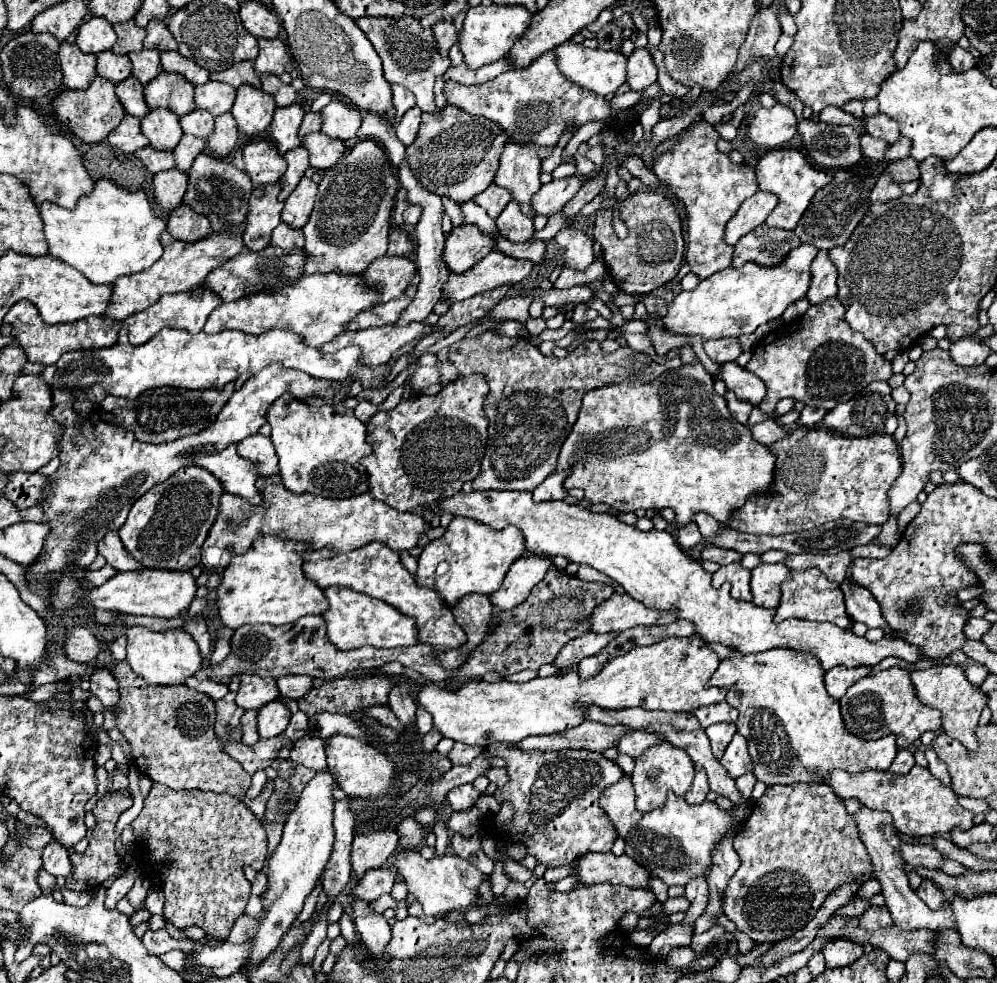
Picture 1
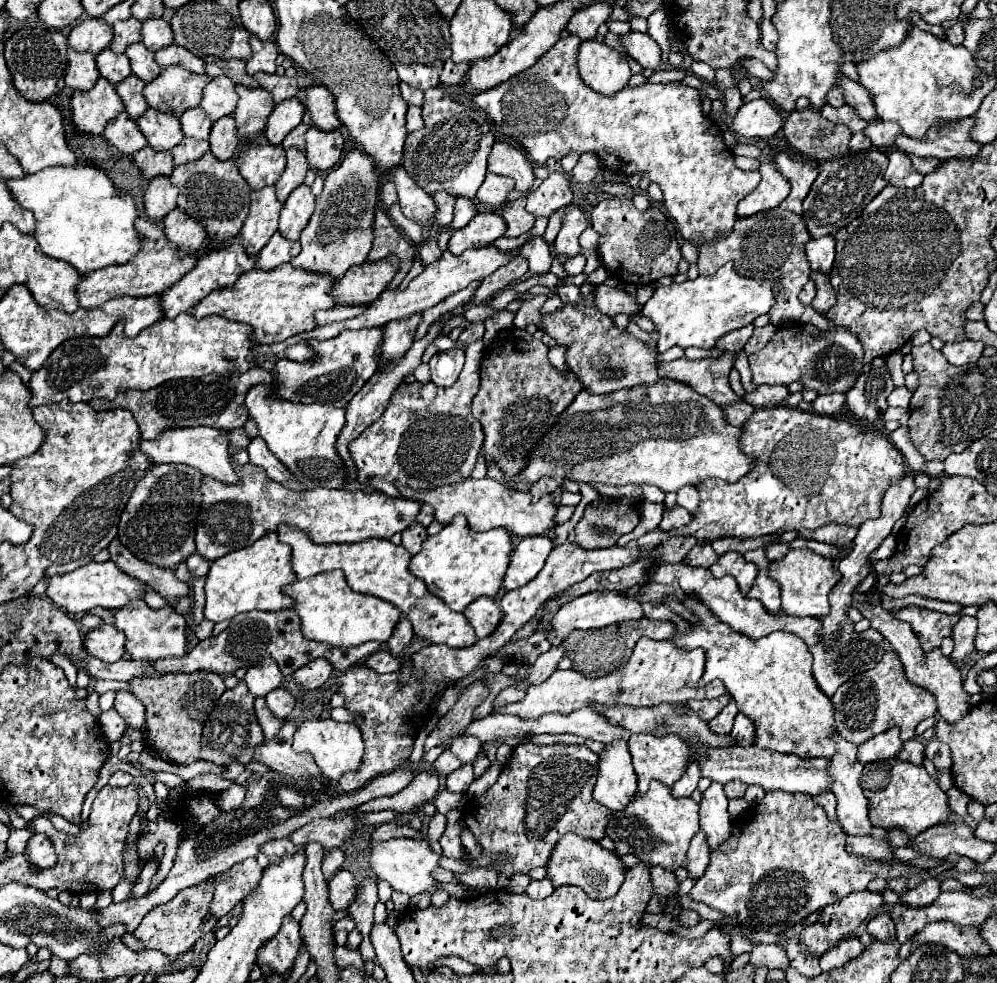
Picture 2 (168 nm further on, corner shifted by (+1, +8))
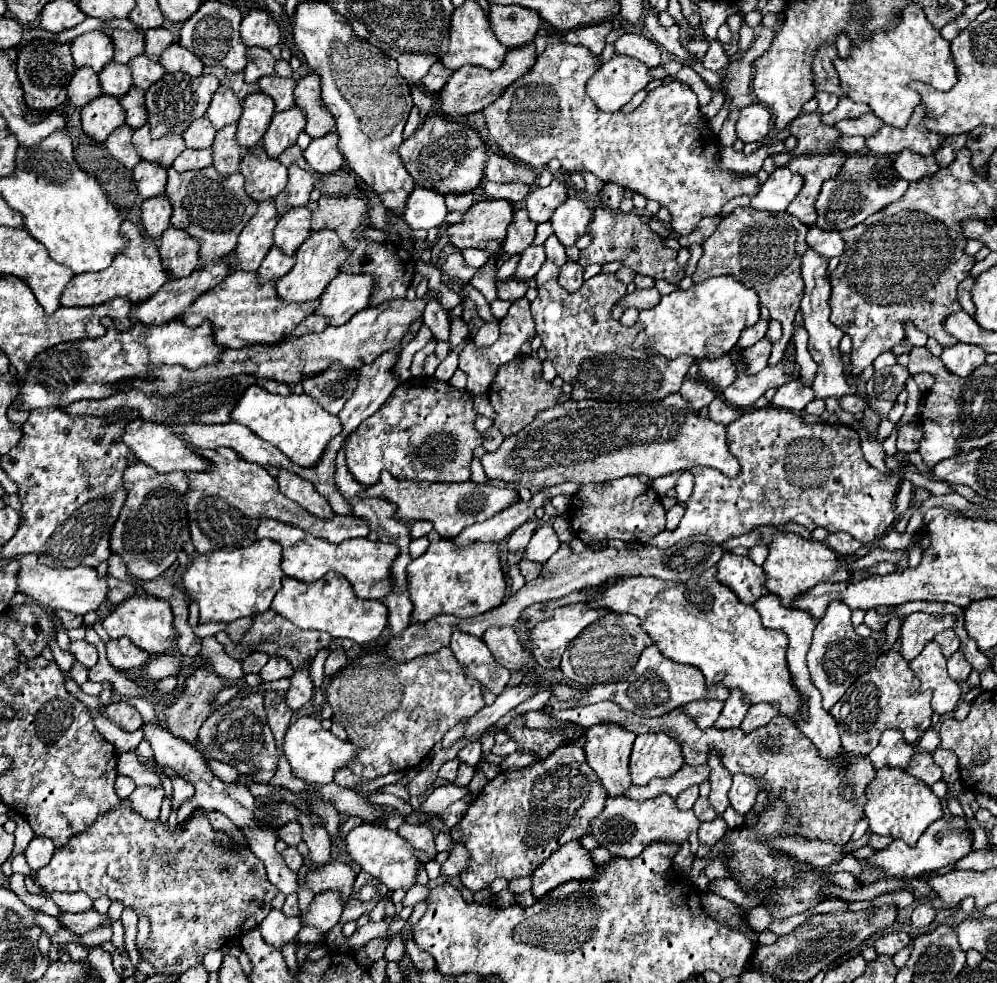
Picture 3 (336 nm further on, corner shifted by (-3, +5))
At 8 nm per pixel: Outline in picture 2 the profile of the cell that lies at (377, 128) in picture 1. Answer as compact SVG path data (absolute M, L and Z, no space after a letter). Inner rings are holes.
M398 167L394 171L394 183L398 189L398 199L400 199L400 209L402 213L416 221L418 225L428 225L436 213L436 203L432 195L424 193L404 171L404 167Z

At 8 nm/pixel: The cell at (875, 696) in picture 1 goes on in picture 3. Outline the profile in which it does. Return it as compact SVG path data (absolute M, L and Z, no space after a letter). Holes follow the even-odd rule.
M888 650L878 658L876 666L870 672L862 674L848 688L848 692L840 698L840 702L836 702L830 708L830 714L834 716L840 728L844 748L848 748L848 752L866 756L878 744L880 734L888 728L902 730L906 742L914 744L932 724L930 718L934 710L930 706L930 700L932 692L920 688L920 680L912 674L902 654Z

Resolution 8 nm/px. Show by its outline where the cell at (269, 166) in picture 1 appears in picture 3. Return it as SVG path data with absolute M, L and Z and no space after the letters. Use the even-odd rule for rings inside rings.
M262 146L252 148L240 162L240 172L246 178L246 192L250 198L276 198L286 188L286 166L270 158Z

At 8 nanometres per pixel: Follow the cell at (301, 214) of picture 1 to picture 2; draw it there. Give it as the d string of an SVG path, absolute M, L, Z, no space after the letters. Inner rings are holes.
M300 185L292 191L280 211L280 225L278 233L290 241L298 241L304 225L308 225L314 213L314 195L310 187Z

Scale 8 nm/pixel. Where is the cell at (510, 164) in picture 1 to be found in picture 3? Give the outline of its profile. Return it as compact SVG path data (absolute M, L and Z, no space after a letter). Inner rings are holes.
M492 154L488 158L484 176L486 176L486 180L492 180L492 182L524 182L528 186L532 186L536 180L536 176L530 168L514 164L512 160L508 160L506 156L500 156L500 154Z

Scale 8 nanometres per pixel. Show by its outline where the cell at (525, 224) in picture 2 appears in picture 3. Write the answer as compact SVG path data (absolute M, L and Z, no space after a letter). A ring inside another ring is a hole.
M526 208L516 210L514 218L508 226L508 234L502 244L502 250L508 254L522 254L524 248L528 248L532 244L534 232L536 232L536 224L528 218Z

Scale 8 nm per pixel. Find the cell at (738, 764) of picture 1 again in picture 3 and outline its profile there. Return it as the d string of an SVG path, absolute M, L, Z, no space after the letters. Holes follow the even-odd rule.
M754 704L754 706L750 706L740 728L744 732L752 732L752 730L760 728L762 724L768 724L774 716L776 716L776 708L772 708L772 704Z

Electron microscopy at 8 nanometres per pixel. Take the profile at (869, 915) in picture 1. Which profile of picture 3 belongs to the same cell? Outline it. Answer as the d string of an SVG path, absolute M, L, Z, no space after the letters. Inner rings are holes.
M886 932L882 934L876 942L874 942L874 948L878 954L886 954L886 956L894 956L900 948L904 948L904 944L908 944L910 936L906 932Z

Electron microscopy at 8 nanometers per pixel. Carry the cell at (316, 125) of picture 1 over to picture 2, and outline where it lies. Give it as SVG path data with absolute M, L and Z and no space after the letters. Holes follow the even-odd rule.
M300 123L280 145L282 145L284 149L294 147L294 149L298 149L298 151L304 151L304 135L306 135L306 131L308 131L308 125Z

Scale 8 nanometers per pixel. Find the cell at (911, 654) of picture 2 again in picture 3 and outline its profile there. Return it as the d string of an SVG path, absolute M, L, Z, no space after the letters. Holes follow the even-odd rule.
M938 642L926 644L924 652L908 662L910 670L920 678L924 690L932 690L932 708L936 714L944 716L952 712L962 696L962 690L956 680L946 672L946 658L940 652Z

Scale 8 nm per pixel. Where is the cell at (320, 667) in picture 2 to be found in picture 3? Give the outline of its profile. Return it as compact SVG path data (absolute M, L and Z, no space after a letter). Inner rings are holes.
M330 652L328 658L326 658L326 664L324 664L324 676L332 678L332 676L338 674L344 666L346 666L346 656L344 656L344 652Z

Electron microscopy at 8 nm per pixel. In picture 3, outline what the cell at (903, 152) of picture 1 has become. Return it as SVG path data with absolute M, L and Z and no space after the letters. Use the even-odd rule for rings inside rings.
M872 112L856 120L842 120L840 124L836 124L836 128L848 136L874 136L882 126L884 122L878 116L874 116Z

